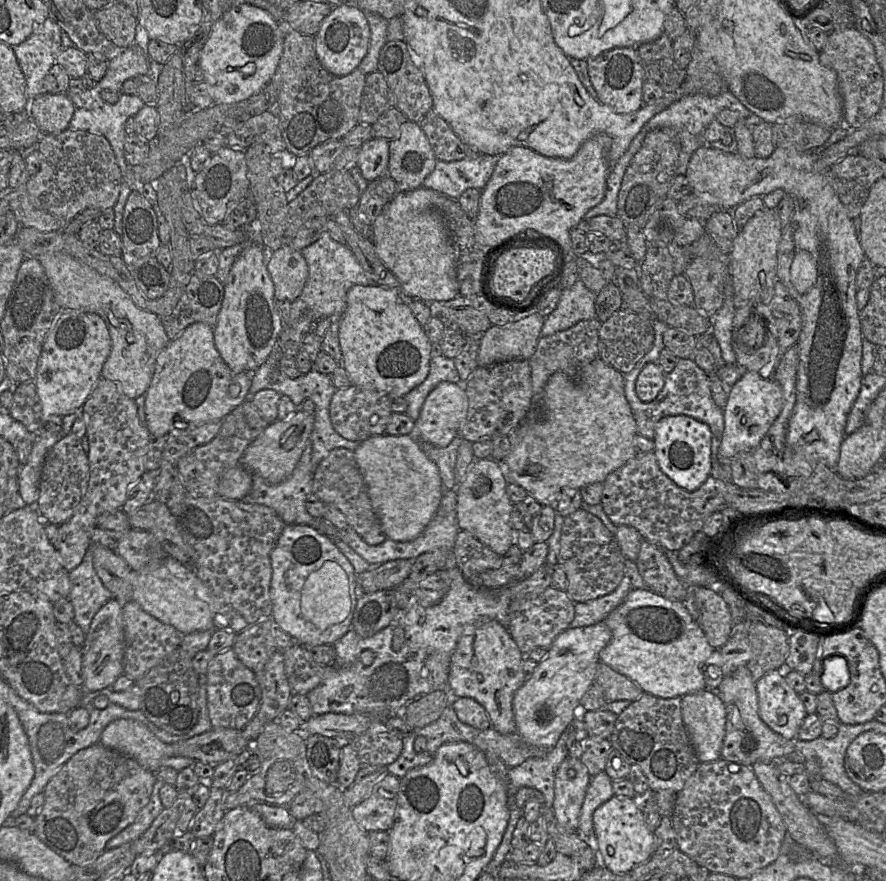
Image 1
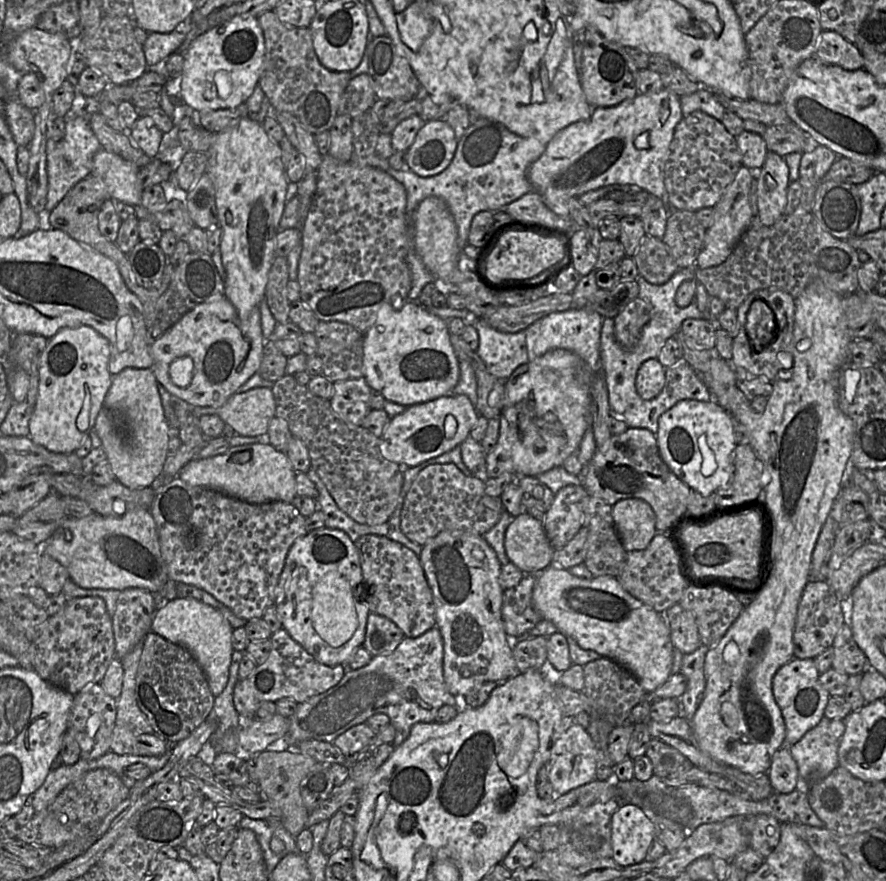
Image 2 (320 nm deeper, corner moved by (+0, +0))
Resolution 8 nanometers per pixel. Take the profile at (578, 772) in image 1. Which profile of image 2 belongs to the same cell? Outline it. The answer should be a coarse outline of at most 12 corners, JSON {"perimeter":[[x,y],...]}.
{"perimeter":[[579,724],[556,741],[548,781],[556,795],[596,778],[597,750]]}

